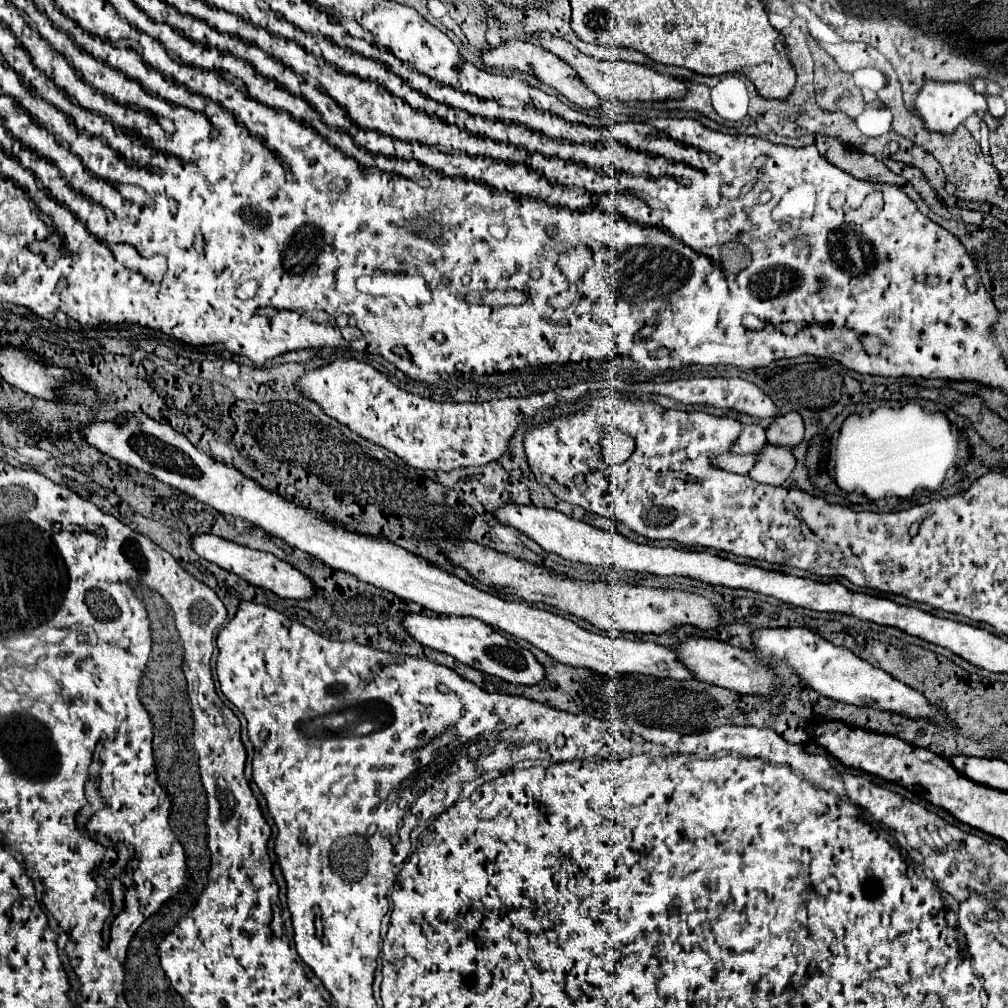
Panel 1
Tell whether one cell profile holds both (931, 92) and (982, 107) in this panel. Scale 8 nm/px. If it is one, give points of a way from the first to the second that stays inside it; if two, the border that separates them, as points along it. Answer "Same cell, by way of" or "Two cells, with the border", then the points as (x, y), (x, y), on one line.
Same cell, by way of (956, 97)

